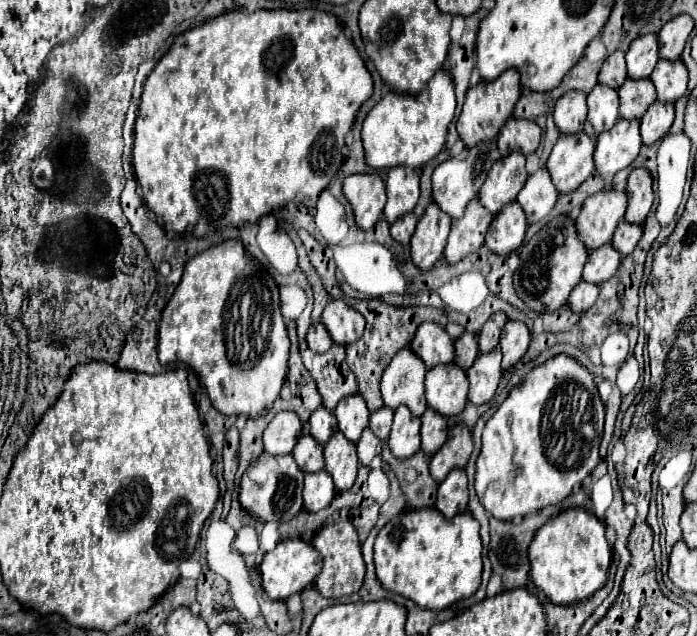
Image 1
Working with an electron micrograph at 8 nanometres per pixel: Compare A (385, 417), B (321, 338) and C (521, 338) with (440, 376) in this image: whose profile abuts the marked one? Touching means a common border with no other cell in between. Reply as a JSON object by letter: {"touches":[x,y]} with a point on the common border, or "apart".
{"A":"apart","B":"apart","C":"apart"}

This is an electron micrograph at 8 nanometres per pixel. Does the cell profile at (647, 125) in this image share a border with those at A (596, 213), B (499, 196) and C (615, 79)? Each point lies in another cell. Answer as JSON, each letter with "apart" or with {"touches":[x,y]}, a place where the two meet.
{"A":"apart","B":"apart","C":"apart"}

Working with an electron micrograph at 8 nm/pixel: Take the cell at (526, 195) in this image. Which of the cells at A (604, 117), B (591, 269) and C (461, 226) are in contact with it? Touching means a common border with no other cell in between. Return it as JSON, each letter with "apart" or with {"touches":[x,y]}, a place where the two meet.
{"A":"apart","B":"apart","C":"apart"}

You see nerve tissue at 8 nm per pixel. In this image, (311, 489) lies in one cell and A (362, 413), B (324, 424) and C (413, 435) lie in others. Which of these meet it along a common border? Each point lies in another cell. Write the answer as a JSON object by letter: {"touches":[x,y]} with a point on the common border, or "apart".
{"A":"apart","B":"apart","C":"apart"}

